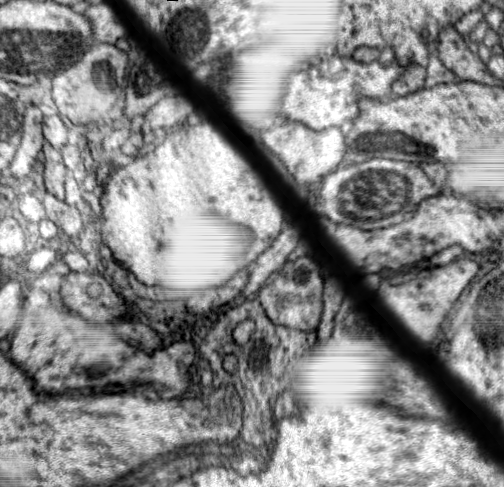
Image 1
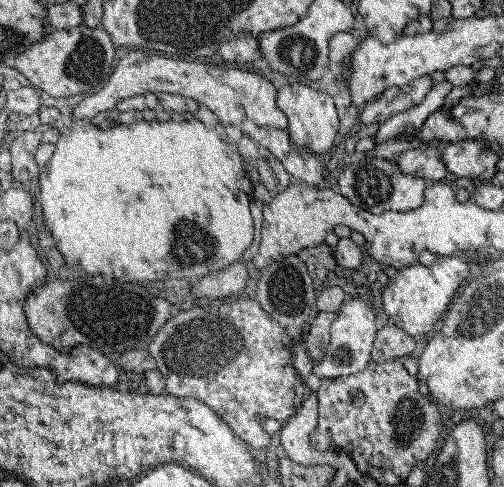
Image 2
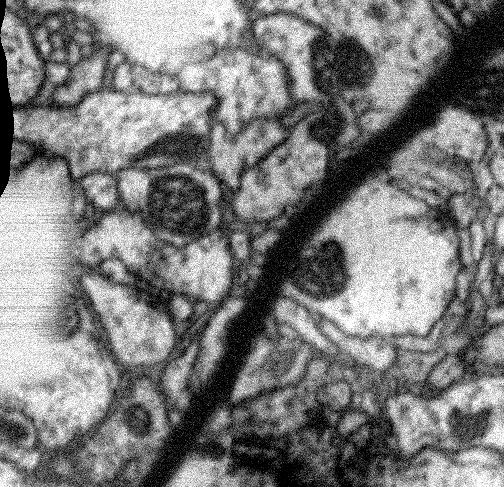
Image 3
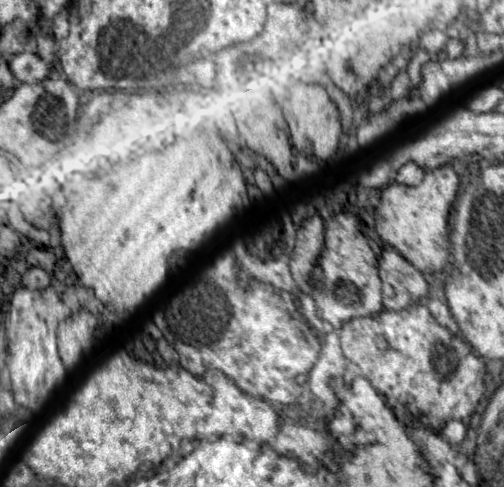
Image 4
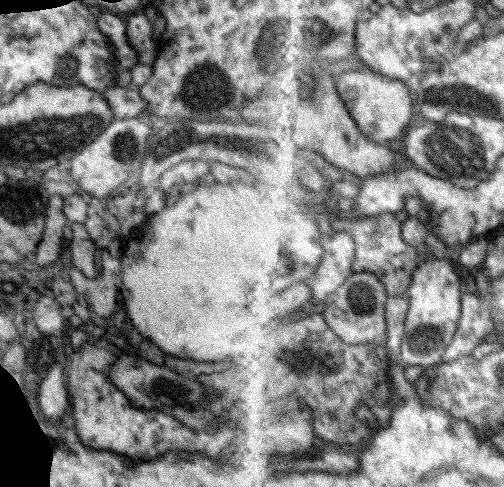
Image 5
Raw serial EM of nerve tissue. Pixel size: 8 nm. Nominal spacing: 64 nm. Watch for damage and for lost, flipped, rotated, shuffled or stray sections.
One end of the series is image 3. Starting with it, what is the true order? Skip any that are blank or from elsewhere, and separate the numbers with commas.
3, 1, 5, 4, 2

